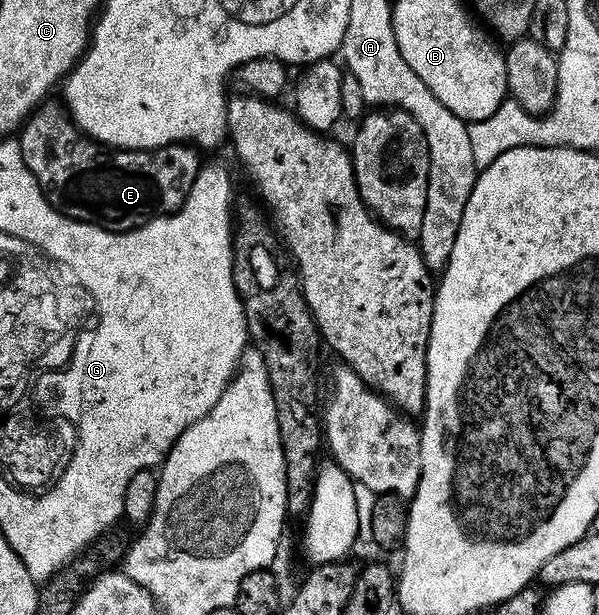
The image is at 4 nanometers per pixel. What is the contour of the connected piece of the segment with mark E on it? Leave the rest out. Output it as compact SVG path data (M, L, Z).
M47 102L34 114L27 117L18 129L17 139L21 158L25 166L37 178L45 198L51 205L70 220L85 217L88 224L98 224L104 228L130 230L156 216L170 214L182 208L193 182L199 176L201 167L200 153L192 145L166 144L164 148L140 150L121 148L114 153L111 164L107 164L108 149L98 142L87 142L83 152L79 152L81 133L74 120L65 111L62 103Z

